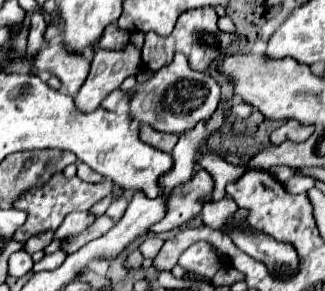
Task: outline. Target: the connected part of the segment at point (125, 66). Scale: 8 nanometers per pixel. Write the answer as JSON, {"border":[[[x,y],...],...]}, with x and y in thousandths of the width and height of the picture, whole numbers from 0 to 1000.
{"border":[[[391,151],[385,172],[292,172],[280,241],[255,296],[231,330],[231,371],[255,392],[292,385],[323,330],[335,330],[391,261],[415,261],[440,241],[434,172]]]}

